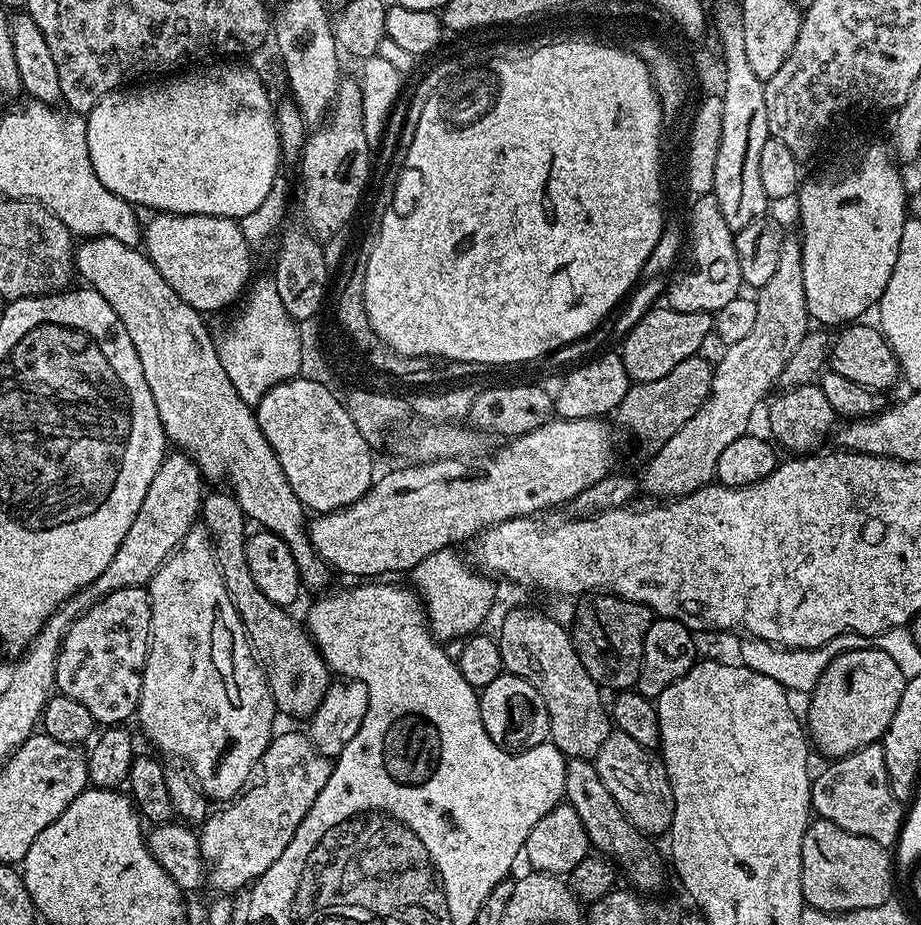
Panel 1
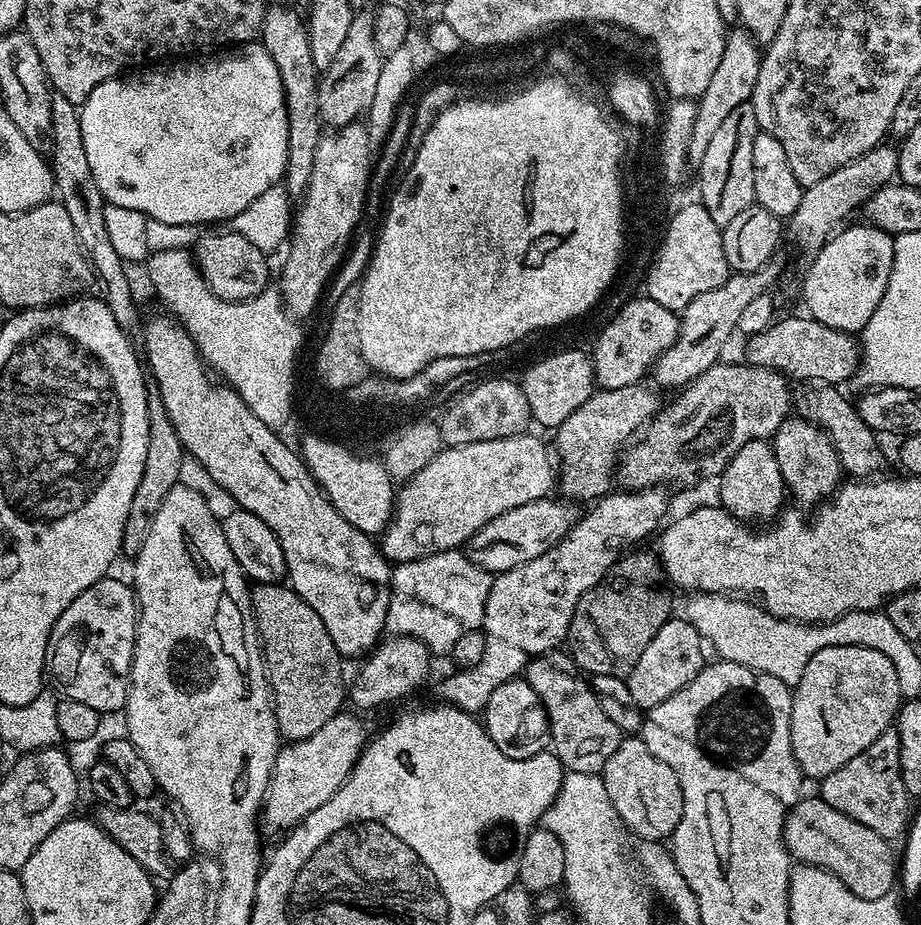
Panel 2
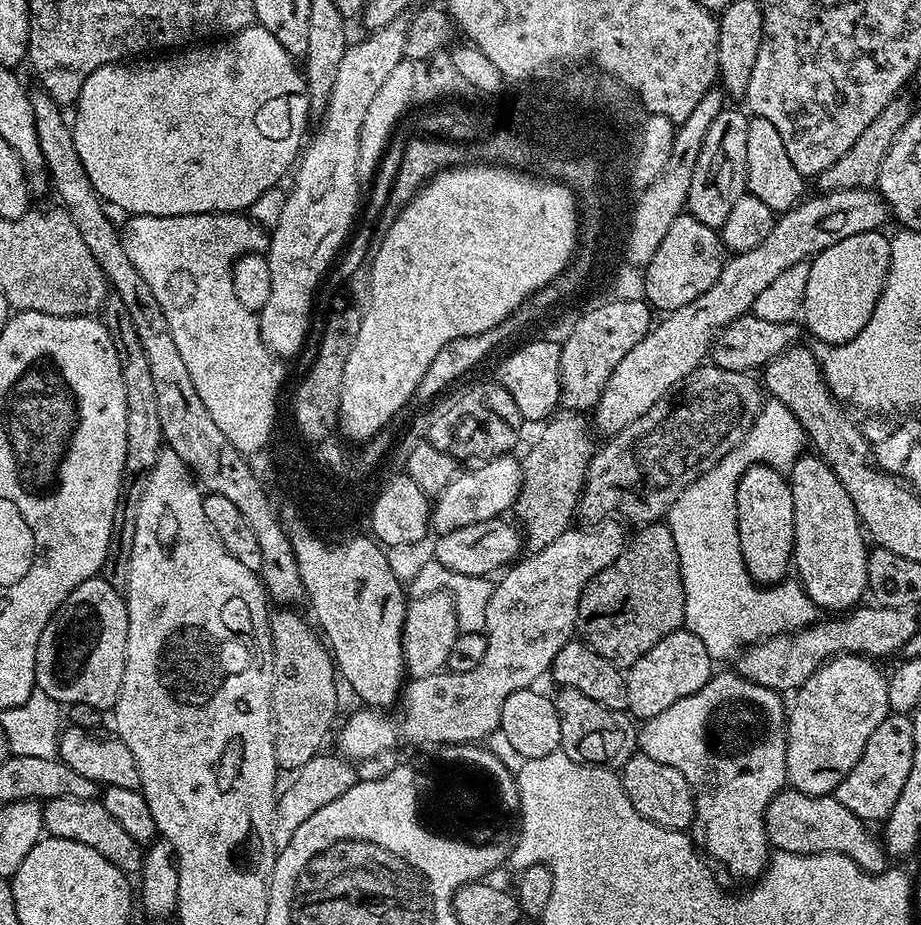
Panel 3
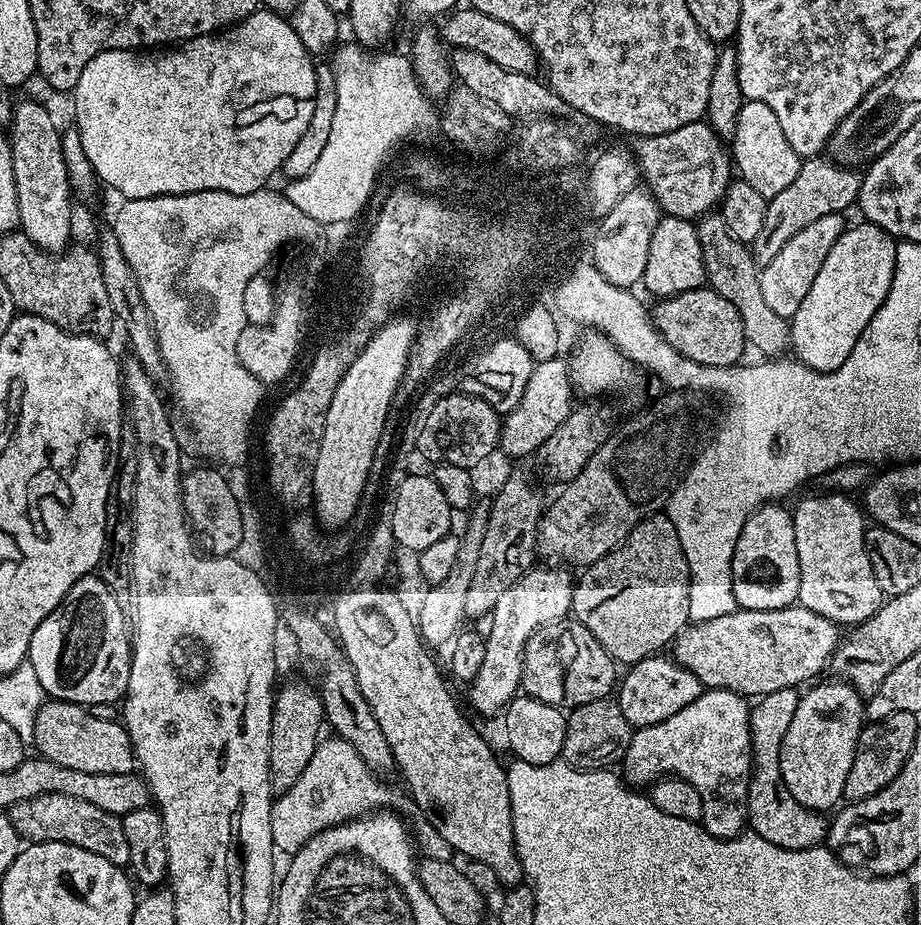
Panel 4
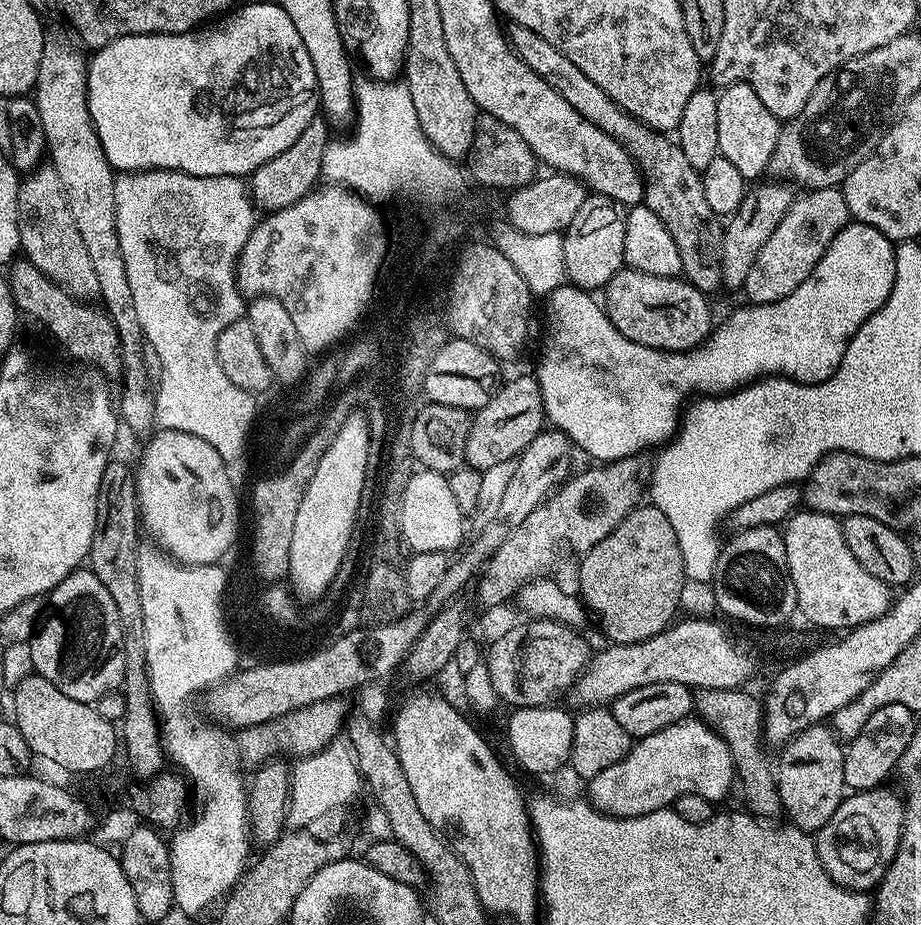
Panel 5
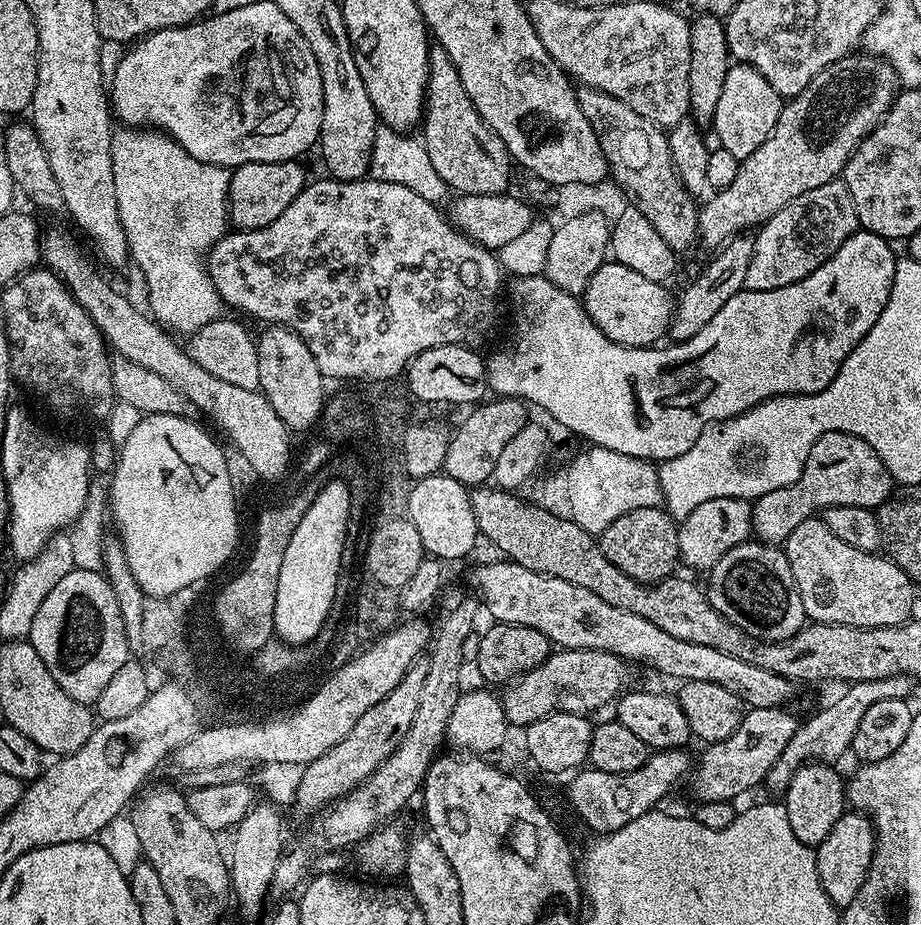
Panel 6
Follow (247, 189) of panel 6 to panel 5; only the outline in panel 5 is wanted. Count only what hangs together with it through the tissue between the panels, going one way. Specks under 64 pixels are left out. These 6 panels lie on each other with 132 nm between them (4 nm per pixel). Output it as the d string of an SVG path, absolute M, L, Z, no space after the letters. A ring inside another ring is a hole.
M318 114L308 124L308 131L302 133L298 138L298 142L294 142L294 146L290 146L278 154L278 158L274 158L270 162L263 164L256 173L250 178L250 195L253 201L260 203L266 208L274 208L272 210L281 210L288 208L292 204L296 204L313 191L316 179L321 179L323 170L323 155L326 154L330 143L330 135L328 136L328 124L323 120L325 117Z

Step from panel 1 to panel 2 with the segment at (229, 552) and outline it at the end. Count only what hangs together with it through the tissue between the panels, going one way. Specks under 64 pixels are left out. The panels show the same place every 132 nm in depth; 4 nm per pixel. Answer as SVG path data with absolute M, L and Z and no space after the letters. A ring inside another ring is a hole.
M253 583L250 591L276 727L288 742L310 738L345 707L346 676L344 680L340 652L326 634L322 618L287 583Z

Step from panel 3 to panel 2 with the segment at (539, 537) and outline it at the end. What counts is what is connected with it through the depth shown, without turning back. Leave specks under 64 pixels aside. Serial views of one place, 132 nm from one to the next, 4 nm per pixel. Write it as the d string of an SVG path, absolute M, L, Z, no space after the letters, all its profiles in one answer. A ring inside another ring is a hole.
M641 382L621 388L600 388L593 391L592 396L586 398L586 402L582 402L582 406L578 406L578 410L570 414L570 418L566 418L566 422L562 422L554 429L554 436L556 436L554 456L558 461L558 492L560 488L559 495L563 499L573 502L581 502L580 500L595 502L613 491L614 473L622 449L662 407L658 394L660 392L655 387L647 388L646 385L647 383Z

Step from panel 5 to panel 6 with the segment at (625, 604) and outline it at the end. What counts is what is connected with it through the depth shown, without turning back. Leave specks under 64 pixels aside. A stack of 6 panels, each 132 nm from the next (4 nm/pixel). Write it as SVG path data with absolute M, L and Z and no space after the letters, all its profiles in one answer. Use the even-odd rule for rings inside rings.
M663 507L639 508L622 514L598 537L601 554L620 572L626 573L631 580L659 582L669 579L678 568L678 524Z

